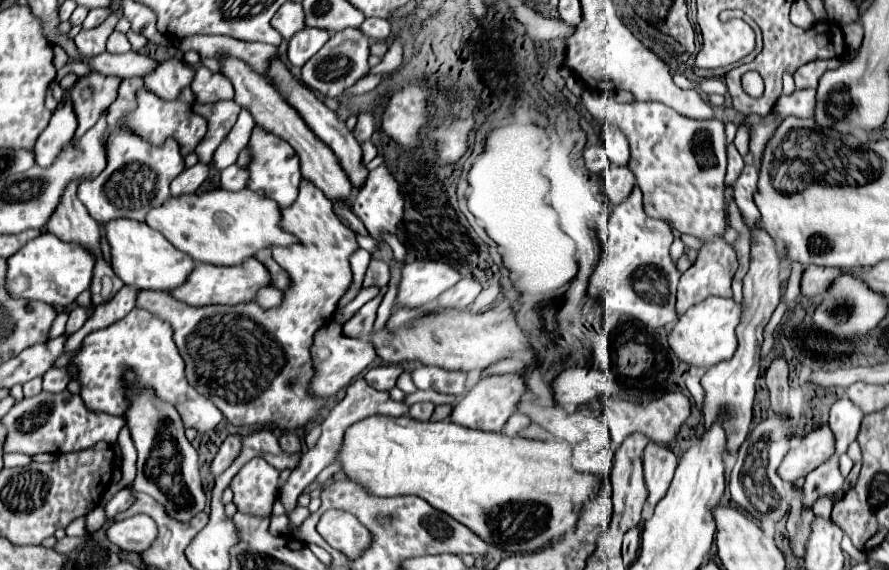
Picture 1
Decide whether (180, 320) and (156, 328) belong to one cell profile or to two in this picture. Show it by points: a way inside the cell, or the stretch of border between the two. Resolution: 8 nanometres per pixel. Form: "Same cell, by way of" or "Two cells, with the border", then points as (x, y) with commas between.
Two cells, with the border (135, 307), (145, 309), (170, 323), (174, 343), (176, 343), (176, 347), (185, 363), (185, 374), (188, 383), (199, 394), (204, 396)

